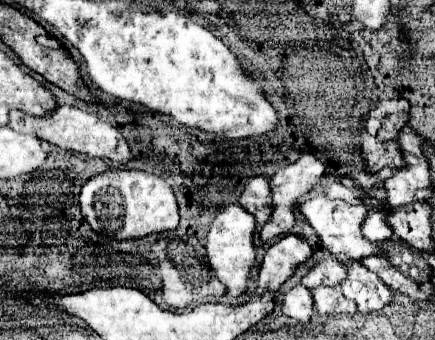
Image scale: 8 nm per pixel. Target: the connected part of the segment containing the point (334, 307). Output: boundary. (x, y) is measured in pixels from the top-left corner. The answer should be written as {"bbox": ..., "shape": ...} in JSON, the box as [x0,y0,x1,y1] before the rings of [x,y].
{"bbox":[314,288,358,314],"shape":[[[314,288],[314,306],[318,314],[356,314],[358,308],[338,288]]]}

